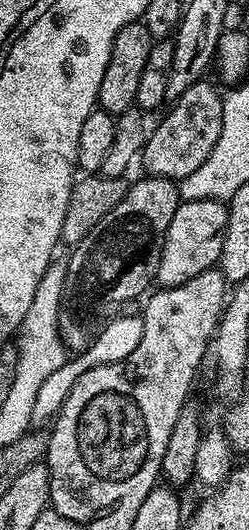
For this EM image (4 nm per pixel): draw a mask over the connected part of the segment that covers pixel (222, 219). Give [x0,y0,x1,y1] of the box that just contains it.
[156,199,229,289]

